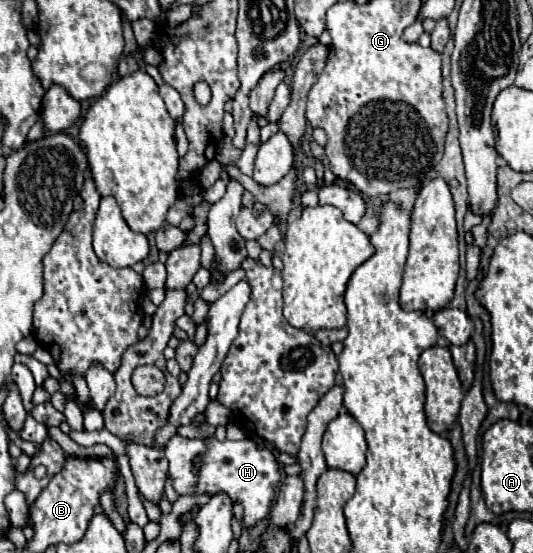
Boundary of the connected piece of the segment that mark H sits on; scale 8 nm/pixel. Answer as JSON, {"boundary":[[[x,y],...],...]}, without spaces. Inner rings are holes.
{"boundary":[[[179,434],[165,444],[165,456],[169,460],[169,474],[173,478],[173,486],[177,494],[217,494],[227,492],[233,502],[241,502],[245,508],[243,526],[253,526],[257,520],[269,514],[275,486],[279,484],[279,462],[273,452],[265,448],[257,448],[251,438],[231,442],[223,440],[217,442],[215,438],[209,440],[187,440]],[[203,454],[203,464],[197,474],[193,474],[193,456]]]}

